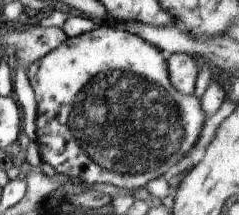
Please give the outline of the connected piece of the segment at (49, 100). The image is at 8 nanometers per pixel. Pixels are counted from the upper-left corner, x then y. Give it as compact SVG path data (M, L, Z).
M120 24L118 26L95 26L85 33L69 38L66 37L65 41L62 41L55 49L43 55L41 59L33 61L27 67L26 75L36 101L34 141L37 143L37 147L39 147L39 157L41 157L42 163L51 165L56 173L73 177L73 180L78 182L87 184L110 183L111 185L115 185L115 187L119 187L119 189L129 189L130 192L133 189L144 187L147 181L151 181L155 177L161 177L161 175L168 175L175 170L179 159L197 141L199 131L201 131L203 122L206 119L205 113L203 113L203 109L201 109L201 104L199 103L200 99L197 99L194 95L181 95L181 93L177 93L171 87L166 60L161 57L160 50L147 43L147 41L143 41L141 37L125 31Z

